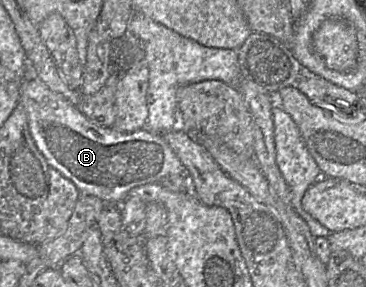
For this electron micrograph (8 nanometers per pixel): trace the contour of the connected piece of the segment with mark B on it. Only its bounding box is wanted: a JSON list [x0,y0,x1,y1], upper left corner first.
[19,79,187,204]

